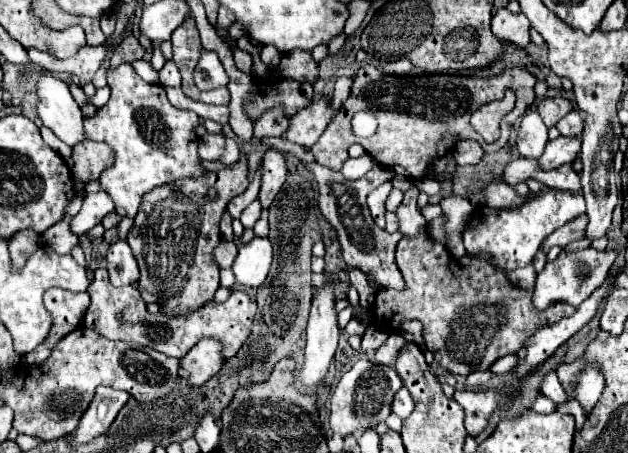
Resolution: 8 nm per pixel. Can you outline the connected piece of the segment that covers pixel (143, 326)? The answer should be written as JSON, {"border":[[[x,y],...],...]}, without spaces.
{"border":[[[99,266],[95,270],[95,280],[91,282],[87,292],[91,296],[91,304],[89,304],[89,308],[85,312],[85,320],[83,320],[83,324],[87,324],[87,328],[99,332],[101,336],[105,336],[109,340],[123,340],[123,342],[155,348],[171,358],[183,358],[203,338],[219,340],[223,358],[233,358],[239,352],[239,348],[243,346],[243,342],[249,338],[251,324],[253,324],[253,318],[257,312],[257,304],[245,292],[233,292],[223,304],[217,304],[211,300],[203,308],[191,312],[191,316],[169,318],[161,312],[149,314],[143,298],[135,286],[123,286],[123,288],[111,286],[105,266]]]}

